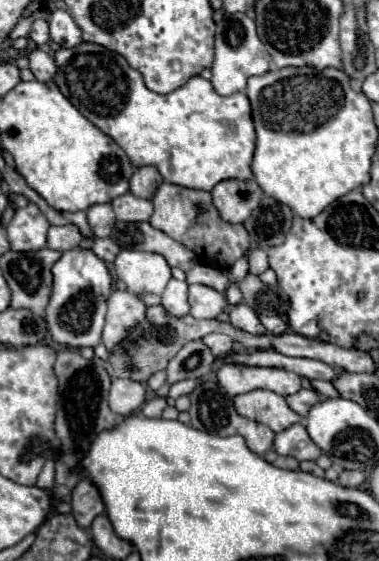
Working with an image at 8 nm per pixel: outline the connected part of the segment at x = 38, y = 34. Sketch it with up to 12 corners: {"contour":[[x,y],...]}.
{"contour":[[34,20],[28,38],[36,46],[46,44],[48,22]]}

